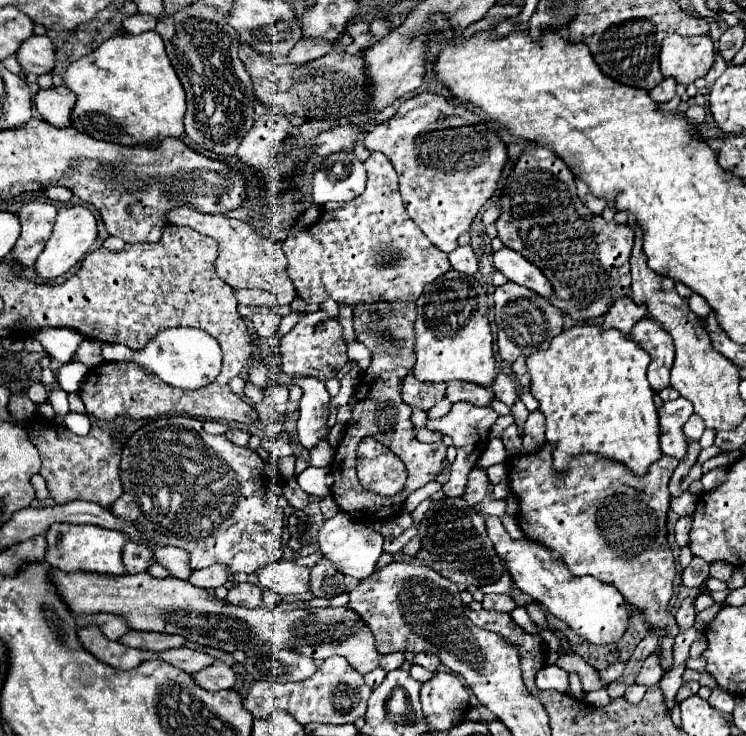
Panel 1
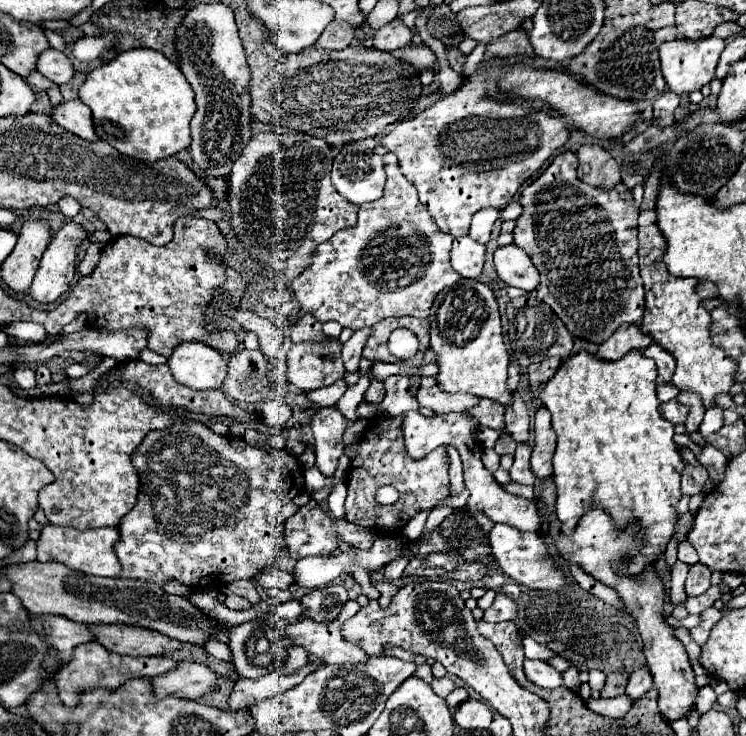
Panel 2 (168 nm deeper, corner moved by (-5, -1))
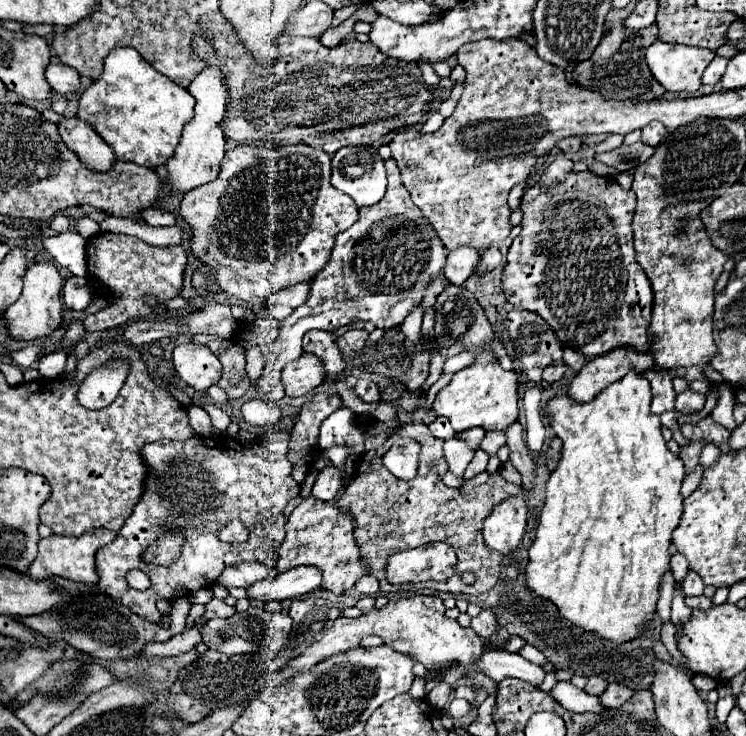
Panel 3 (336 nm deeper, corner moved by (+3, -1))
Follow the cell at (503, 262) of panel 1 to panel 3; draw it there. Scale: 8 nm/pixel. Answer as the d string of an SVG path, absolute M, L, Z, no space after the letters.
M489 246L485 250L479 252L479 264L475 268L477 274L485 274L485 272L491 272L497 268L497 264L501 264L501 252L499 248L495 246Z

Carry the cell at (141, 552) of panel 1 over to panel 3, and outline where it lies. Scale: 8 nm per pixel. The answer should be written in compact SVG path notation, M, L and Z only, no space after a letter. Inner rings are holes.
M193 436L187 442L153 442L143 448L143 460L149 464L149 474L145 480L145 492L141 498L141 504L133 510L131 518L125 522L117 538L103 546L97 556L97 574L99 574L99 590L121 600L127 608L131 608L137 616L141 616L147 622L159 622L161 614L155 608L157 600L175 600L179 596L189 596L197 588L209 586L217 582L223 568L239 564L239 562L265 562L273 550L273 540L267 534L267 528L275 524L275 518L283 512L283 508L289 504L291 498L299 496L301 486L291 476L291 462L287 460L287 440L273 442L273 440L257 440L253 444L241 444L231 436ZM231 520L241 520L249 530L249 540L245 544L223 544L217 540L217 530L223 528ZM163 532L187 532L187 542L183 546L181 558L171 566L153 566L143 560L145 548L157 540ZM131 568L143 570L149 580L149 590L133 590L129 588L125 574Z

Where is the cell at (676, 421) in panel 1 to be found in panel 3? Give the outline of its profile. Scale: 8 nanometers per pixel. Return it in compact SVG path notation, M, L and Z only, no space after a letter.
M645 370L643 376L647 376L653 392L651 400L651 412L663 414L667 410L675 408L675 390L671 384L671 374L663 374L661 370Z

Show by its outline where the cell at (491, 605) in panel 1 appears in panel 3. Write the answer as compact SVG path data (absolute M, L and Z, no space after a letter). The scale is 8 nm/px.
M489 608L487 610L481 610L481 614L471 620L471 628L475 630L475 634L479 638L491 638L493 632L495 632L495 628L497 628L495 614Z

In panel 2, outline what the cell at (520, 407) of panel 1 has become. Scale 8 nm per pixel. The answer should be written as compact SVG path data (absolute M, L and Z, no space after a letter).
M517 444L517 452L515 452L515 462L509 470L511 480L517 484L533 484L535 482L535 474L531 472L529 466L529 456L531 456L531 444Z

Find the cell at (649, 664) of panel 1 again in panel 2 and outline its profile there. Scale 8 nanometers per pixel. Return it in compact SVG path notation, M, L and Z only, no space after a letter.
M645 666L645 668L639 668L637 672L631 674L625 692L627 692L629 696L633 696L633 700L637 700L637 698L641 698L645 692L649 692L649 688L653 688L653 676L649 676L649 670L647 670L647 666Z

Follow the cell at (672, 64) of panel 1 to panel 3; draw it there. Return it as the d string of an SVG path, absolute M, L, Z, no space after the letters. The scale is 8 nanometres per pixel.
M655 40L647 52L645 62L651 74L675 94L695 94L701 88L701 76L715 58L713 50L679 46Z

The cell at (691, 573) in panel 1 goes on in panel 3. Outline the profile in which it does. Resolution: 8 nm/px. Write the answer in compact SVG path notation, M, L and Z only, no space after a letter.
M689 572L685 582L683 582L683 592L685 596L701 596L705 590L705 584L701 580L701 576L697 576L695 572Z

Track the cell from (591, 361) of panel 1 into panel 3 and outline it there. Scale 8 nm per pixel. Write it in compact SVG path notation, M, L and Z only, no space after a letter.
M629 372L623 380L611 384L605 388L595 400L587 404L577 404L569 400L567 394L557 396L549 402L551 414L551 428L553 432L563 440L563 450L561 450L561 460L557 470L551 474L547 480L547 502L543 506L543 512L539 516L539 526L537 526L537 538L533 546L529 548L529 564L525 568L525 578L527 578L527 590L533 592L539 598L551 600L559 614L569 620L573 626L581 628L583 632L593 632L597 638L623 644L629 640L635 640L645 632L645 624L653 620L653 614L657 610L657 600L659 600L659 584L663 576L669 572L669 546L671 546L671 534L677 528L681 514L683 514L683 496L681 496L681 482L685 478L685 468L681 460L669 452L663 436L661 436L661 420L649 410L651 404L651 388L649 382L639 376L637 372Z

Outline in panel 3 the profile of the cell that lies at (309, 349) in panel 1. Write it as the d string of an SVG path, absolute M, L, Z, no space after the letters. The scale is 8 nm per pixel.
M301 354L295 362L283 368L281 382L285 386L285 394L289 398L305 396L321 386L325 380L325 366L315 354Z

